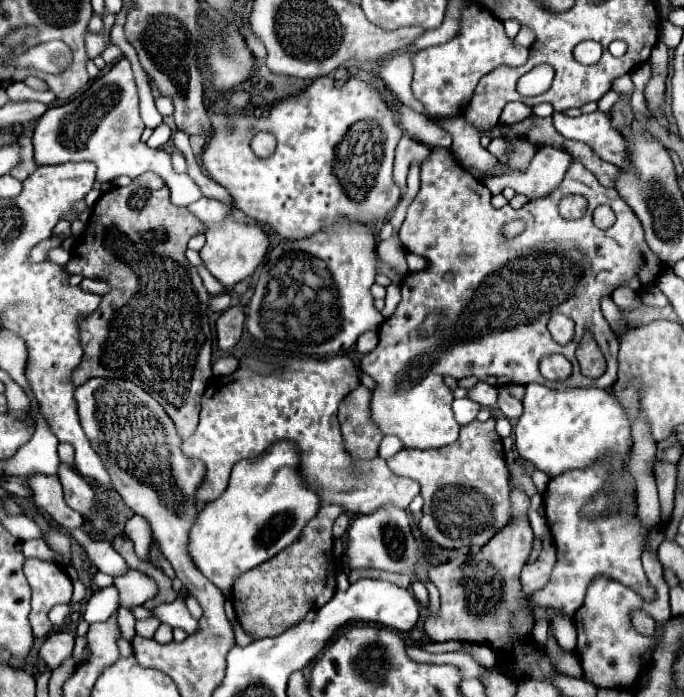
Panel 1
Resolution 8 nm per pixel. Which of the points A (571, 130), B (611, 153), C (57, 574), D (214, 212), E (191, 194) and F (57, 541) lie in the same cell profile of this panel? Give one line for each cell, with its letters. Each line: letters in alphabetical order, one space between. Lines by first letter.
A B
C
D
E
F

